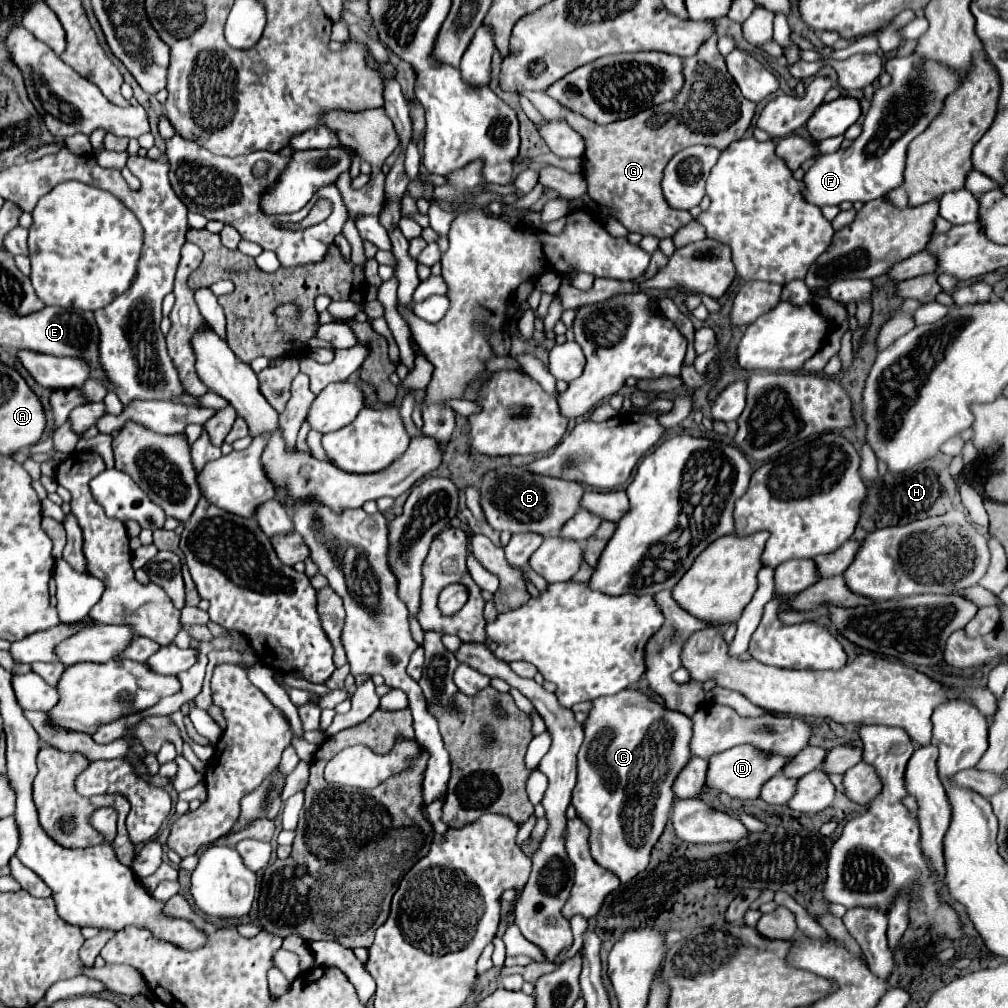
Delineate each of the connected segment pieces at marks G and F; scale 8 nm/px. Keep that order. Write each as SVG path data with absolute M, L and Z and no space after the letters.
M709 38L695 56L685 58L685 84L677 100L665 102L661 106L647 108L633 118L619 120L613 124L595 124L581 114L575 114L573 110L565 110L567 124L577 130L585 138L585 154L581 158L581 170L587 180L587 194L599 204L609 210L609 214L619 220L629 232L637 232L641 236L655 236L659 240L673 238L673 234L687 226L693 216L685 210L671 208L661 192L661 176L667 166L667 162L683 148L693 144L705 144L715 146L719 150L725 150L731 142L741 140L745 130L749 128L751 120L755 116L755 102L743 98L741 90L733 82L731 74L727 72L725 58L717 50L717 38Z
M915 54L887 60L885 70L893 80L889 86L875 92L861 136L845 150L819 154L805 174L803 198L807 202L819 208L839 206L845 200L869 202L899 188L903 184L907 146L931 124L941 112L943 100L961 84L959 74L951 74L945 66L921 60Z

